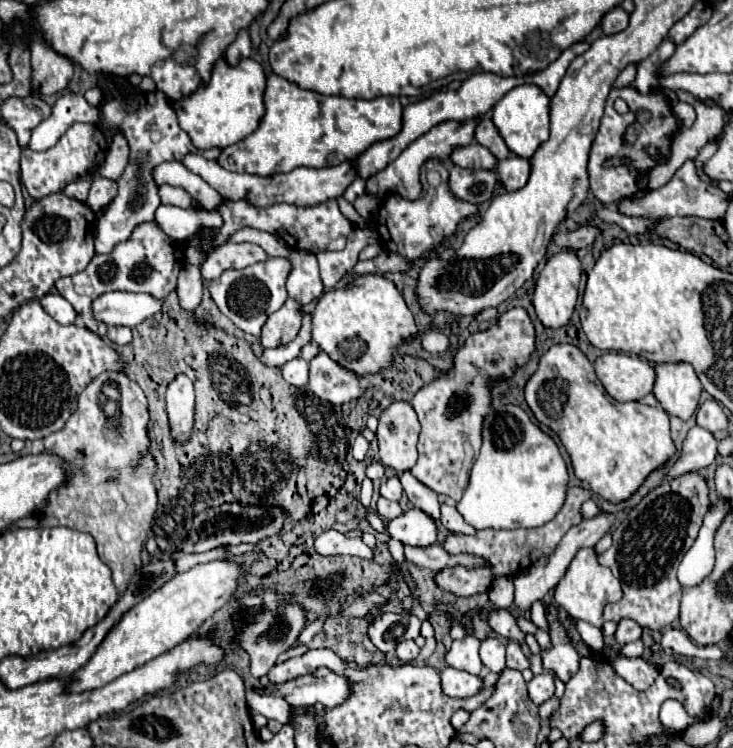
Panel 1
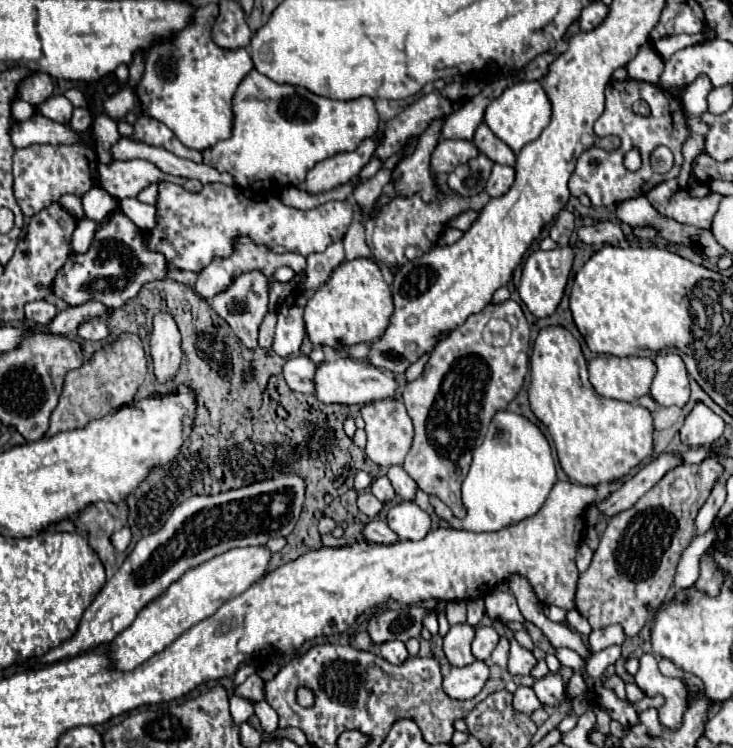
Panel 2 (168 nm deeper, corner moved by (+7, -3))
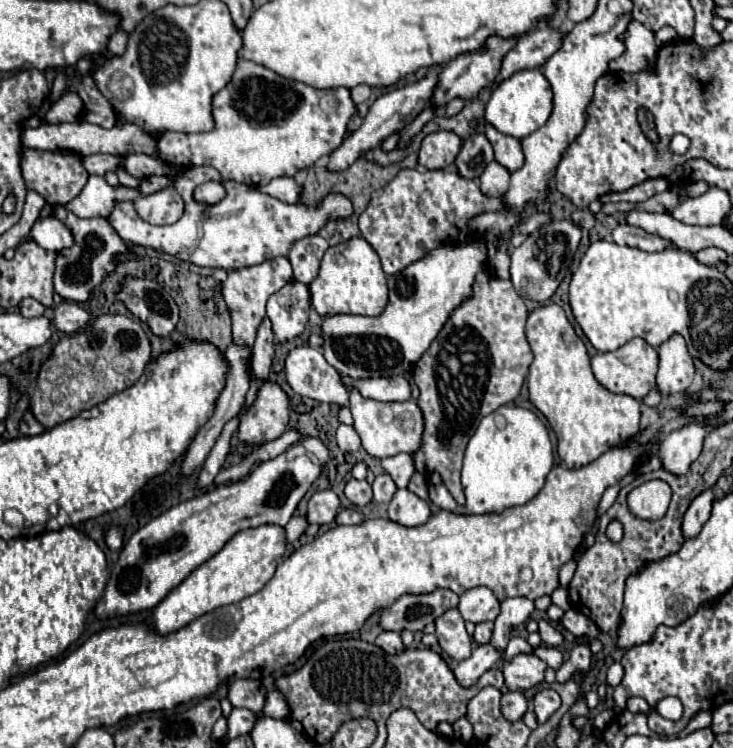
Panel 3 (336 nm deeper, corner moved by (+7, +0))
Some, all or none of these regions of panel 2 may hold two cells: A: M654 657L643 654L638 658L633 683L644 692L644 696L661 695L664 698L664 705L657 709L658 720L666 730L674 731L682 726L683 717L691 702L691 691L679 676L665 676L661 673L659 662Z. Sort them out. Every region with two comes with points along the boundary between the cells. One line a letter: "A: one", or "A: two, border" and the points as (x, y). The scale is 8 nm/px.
A: one

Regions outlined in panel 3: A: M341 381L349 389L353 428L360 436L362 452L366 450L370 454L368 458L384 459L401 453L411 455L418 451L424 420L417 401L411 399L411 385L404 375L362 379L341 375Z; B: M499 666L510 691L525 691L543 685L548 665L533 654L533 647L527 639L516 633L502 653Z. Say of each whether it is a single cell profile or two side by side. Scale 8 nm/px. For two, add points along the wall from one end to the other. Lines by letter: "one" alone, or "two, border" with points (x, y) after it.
A: two, border (349, 389), (355, 388), (363, 396), (377, 401), (411, 399)
B: two, border (532, 653), (522, 652), (517, 653), (510, 659), (502, 659)

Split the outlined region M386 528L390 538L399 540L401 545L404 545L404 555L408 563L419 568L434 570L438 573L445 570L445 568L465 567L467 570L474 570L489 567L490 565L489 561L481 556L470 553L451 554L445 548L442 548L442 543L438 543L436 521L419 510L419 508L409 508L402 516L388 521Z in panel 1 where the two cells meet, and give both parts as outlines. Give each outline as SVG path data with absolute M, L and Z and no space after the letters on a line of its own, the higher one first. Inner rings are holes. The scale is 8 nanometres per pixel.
M409 508L402 516L387 522L390 538L399 540L401 545L428 548L438 543L436 521L419 508Z
M442 543L433 544L428 548L416 548L404 545L404 555L408 563L419 568L439 572L445 568L465 567L467 570L489 567L489 561L481 556L470 553L451 554Z

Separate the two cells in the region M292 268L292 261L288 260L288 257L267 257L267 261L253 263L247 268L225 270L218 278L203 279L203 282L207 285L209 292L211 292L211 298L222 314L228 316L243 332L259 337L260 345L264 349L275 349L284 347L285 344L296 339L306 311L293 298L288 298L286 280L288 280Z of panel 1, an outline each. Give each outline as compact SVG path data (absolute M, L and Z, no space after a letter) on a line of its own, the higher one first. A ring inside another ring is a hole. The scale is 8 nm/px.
M267 257L267 261L253 263L247 268L225 270L218 278L203 279L203 282L222 314L228 316L243 332L260 337L267 318L288 299L286 280L292 268L292 261L288 257Z
M288 298L279 310L272 312L267 318L259 337L260 345L264 349L275 349L296 339L305 311L301 304Z

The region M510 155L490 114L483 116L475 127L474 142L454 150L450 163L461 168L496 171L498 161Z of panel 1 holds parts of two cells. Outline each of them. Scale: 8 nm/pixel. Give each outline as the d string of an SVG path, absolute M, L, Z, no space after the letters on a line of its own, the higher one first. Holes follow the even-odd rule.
M492 115L483 116L474 130L474 141L488 148L496 156L497 160L510 157L511 153L505 141L501 138L499 131L493 124Z
M474 141L469 146L454 150L450 163L461 168L496 171L498 160L488 148Z

